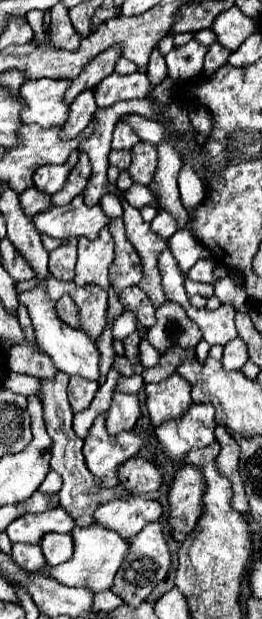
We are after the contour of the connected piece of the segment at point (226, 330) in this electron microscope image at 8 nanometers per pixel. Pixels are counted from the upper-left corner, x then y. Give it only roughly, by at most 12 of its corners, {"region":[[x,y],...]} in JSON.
{"region":[[188,297],[182,307],[198,323],[210,345],[236,339],[234,306],[196,309]]}

